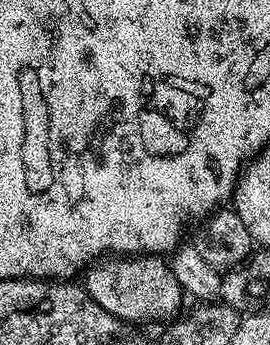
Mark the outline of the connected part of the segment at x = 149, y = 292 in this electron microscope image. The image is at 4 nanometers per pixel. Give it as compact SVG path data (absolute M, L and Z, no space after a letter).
M152 254L114 256L109 260L99 261L85 271L84 285L86 297L96 300L96 304L100 304L106 312L112 312L112 316L116 316L119 323L122 324L126 324L126 322L164 322L163 324L166 324L177 319L184 310L182 285L176 280L169 265L161 257Z

